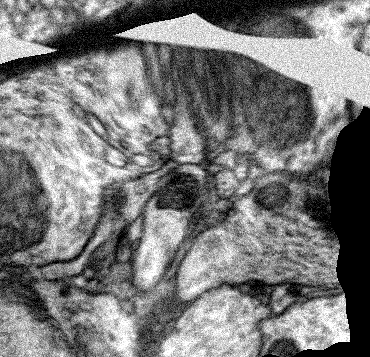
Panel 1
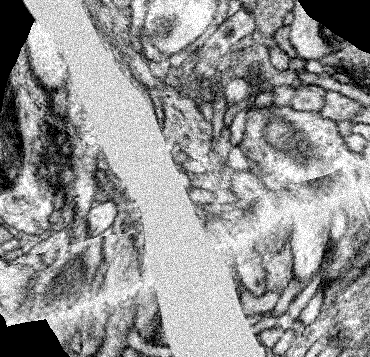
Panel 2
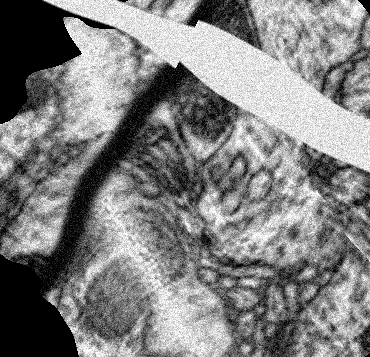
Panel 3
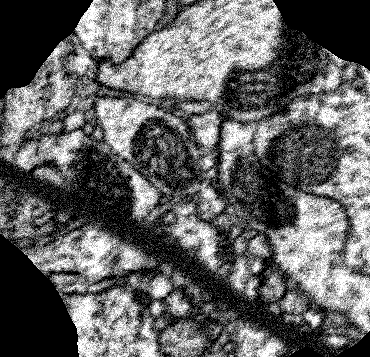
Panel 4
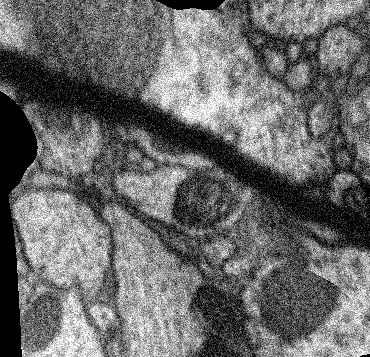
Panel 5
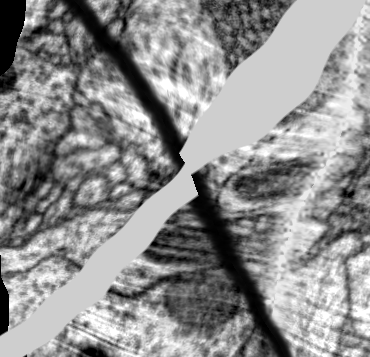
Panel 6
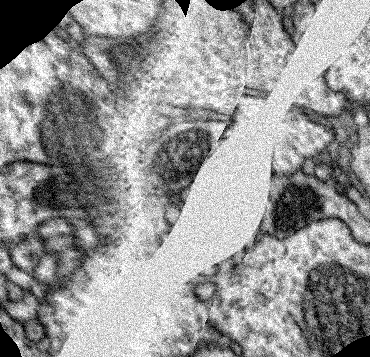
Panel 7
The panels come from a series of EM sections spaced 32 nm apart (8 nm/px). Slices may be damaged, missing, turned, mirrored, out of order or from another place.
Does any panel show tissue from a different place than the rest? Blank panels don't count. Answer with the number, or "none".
2

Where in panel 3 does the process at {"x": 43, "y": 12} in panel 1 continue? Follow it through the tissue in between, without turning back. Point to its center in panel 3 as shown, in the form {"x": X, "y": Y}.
{"x": 349, "y": 185}

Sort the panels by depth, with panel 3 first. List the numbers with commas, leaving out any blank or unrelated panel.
3, 6, 4, 7, 5, 1

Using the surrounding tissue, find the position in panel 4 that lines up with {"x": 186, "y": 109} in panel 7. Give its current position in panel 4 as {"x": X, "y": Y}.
{"x": 187, "y": 101}

